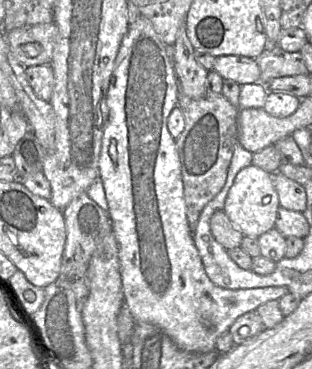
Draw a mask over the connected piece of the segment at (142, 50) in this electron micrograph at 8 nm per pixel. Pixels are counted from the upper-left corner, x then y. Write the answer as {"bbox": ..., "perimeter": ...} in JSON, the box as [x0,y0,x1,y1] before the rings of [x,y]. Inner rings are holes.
{"bbox":[99,16,290,353],"perimeter":[[[140,16],[129,25],[115,59],[108,89],[108,121],[102,139],[99,172],[118,243],[125,306],[136,323],[156,326],[180,349],[207,353],[215,350],[219,336],[228,332],[239,317],[290,293],[286,287],[229,290],[216,286],[207,277],[187,220],[181,164],[175,139],[167,126],[170,113],[177,107],[180,91],[174,63],[174,57],[167,53],[166,45],[149,19]]]}

